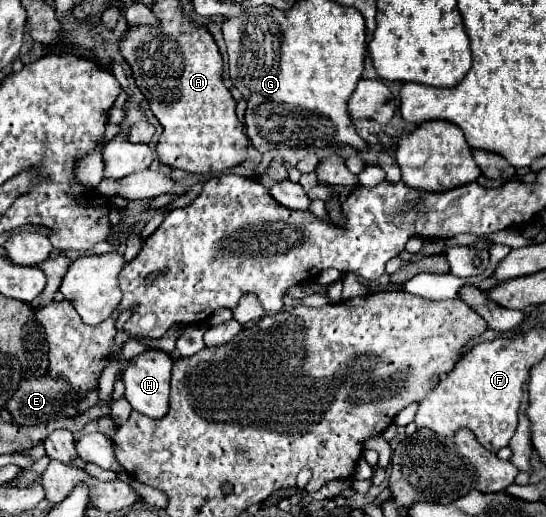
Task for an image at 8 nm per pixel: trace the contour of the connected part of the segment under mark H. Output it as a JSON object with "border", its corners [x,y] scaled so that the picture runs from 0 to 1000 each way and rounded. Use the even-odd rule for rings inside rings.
{"border":[[[271,677],[234,700],[231,723],[223,727],[231,747],[231,774],[238,785],[271,805],[271,809],[297,809],[297,801],[308,797],[308,774],[311,774],[311,716],[315,716],[315,692],[297,677]]]}

